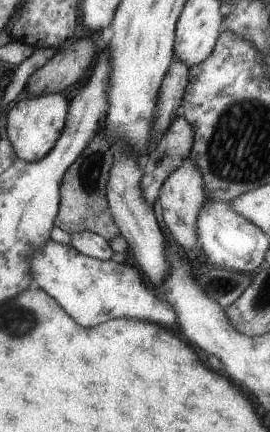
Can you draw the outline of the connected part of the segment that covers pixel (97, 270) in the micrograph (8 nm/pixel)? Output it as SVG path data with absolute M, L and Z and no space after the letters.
M47 240L39 250L31 256L31 285L34 290L43 290L55 300L59 306L85 328L98 326L115 318L127 318L151 323L163 322L163 326L175 324L173 306L157 296L156 291L145 284L139 270L129 264L118 264L113 260L99 260L84 256L73 246L59 244Z

